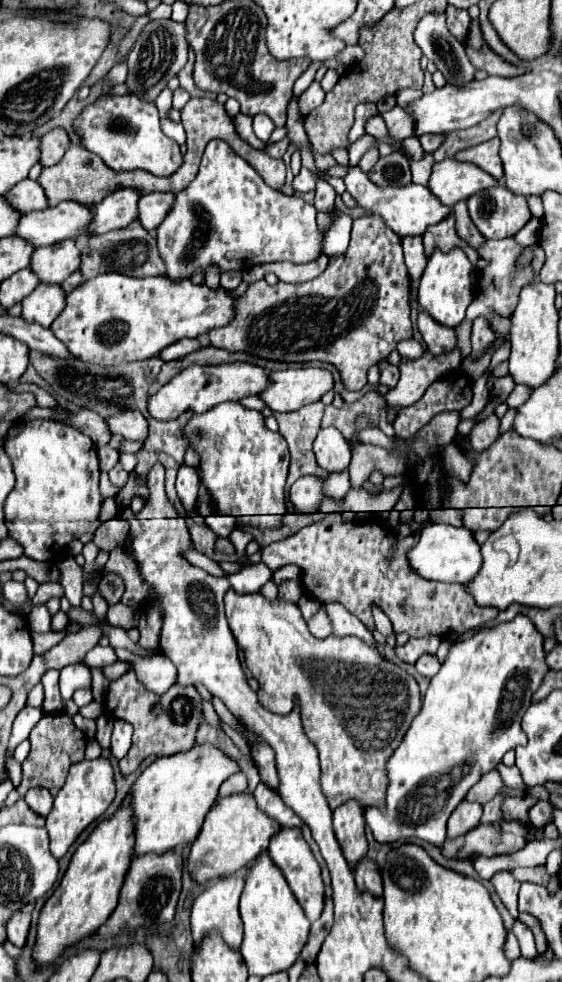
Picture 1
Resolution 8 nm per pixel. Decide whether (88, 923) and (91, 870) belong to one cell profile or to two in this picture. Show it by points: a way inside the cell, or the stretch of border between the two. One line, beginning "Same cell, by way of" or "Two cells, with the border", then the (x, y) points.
Same cell, by way of (89, 920), (84, 907), (84, 891)

